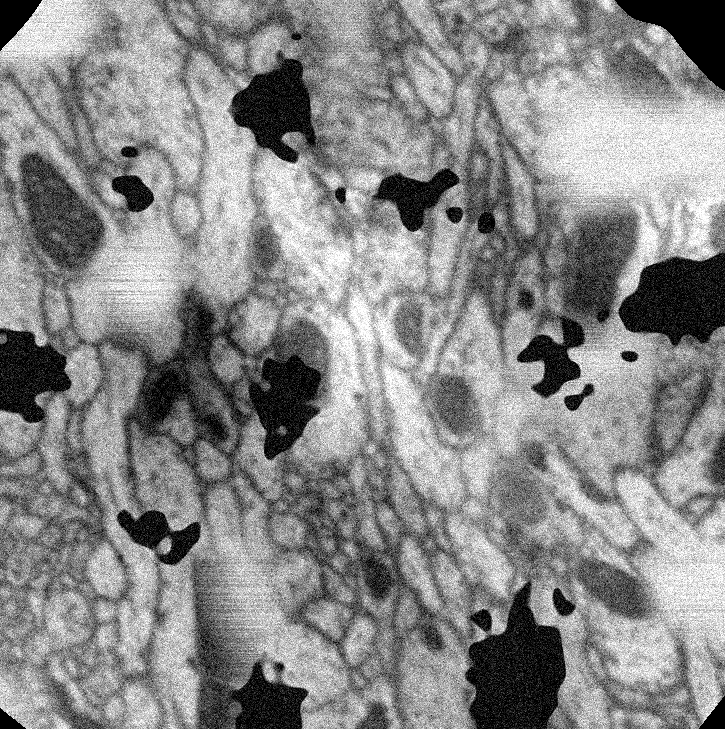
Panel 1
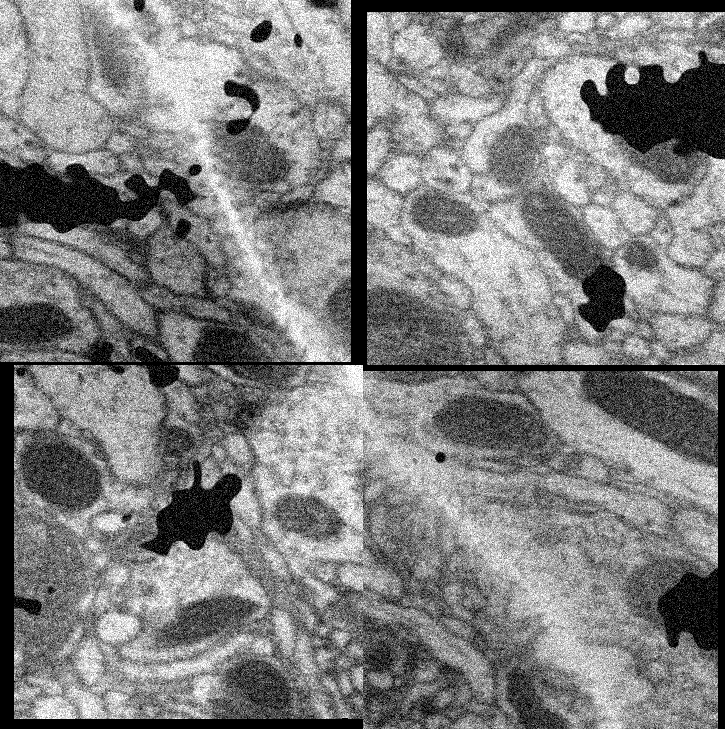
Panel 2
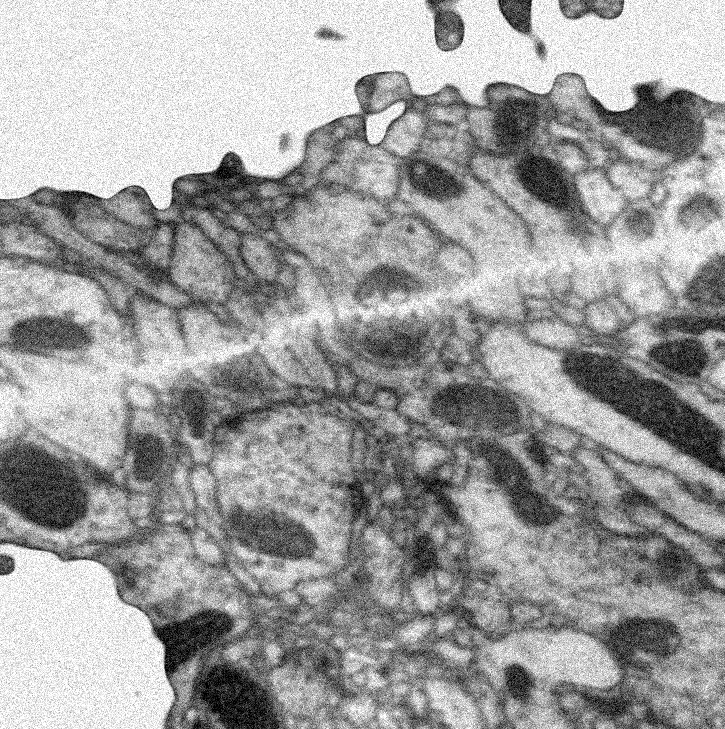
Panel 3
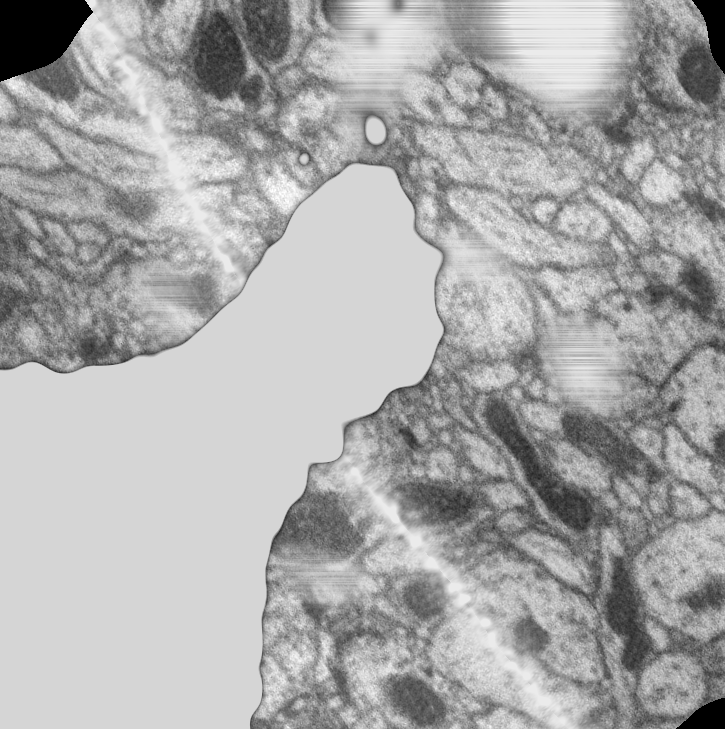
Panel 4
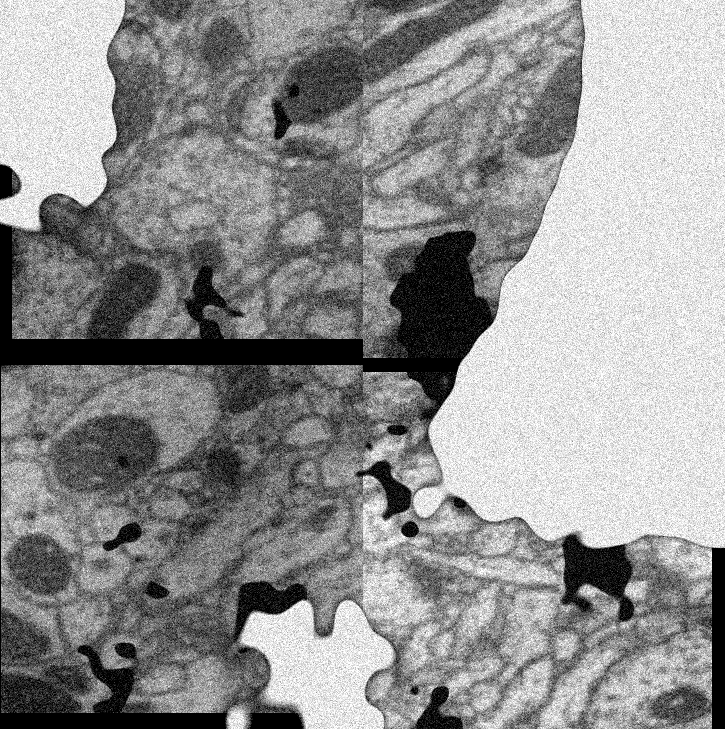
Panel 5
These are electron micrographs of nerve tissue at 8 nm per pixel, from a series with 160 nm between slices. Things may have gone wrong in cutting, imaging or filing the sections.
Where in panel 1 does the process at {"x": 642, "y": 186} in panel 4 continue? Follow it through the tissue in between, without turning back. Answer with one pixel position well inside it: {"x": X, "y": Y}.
{"x": 105, "y": 571}

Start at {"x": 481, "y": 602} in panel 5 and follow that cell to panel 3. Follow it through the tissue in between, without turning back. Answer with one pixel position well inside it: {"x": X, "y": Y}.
{"x": 259, "y": 257}

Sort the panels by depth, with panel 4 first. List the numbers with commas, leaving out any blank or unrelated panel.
4, 5, 3, 2, 1

